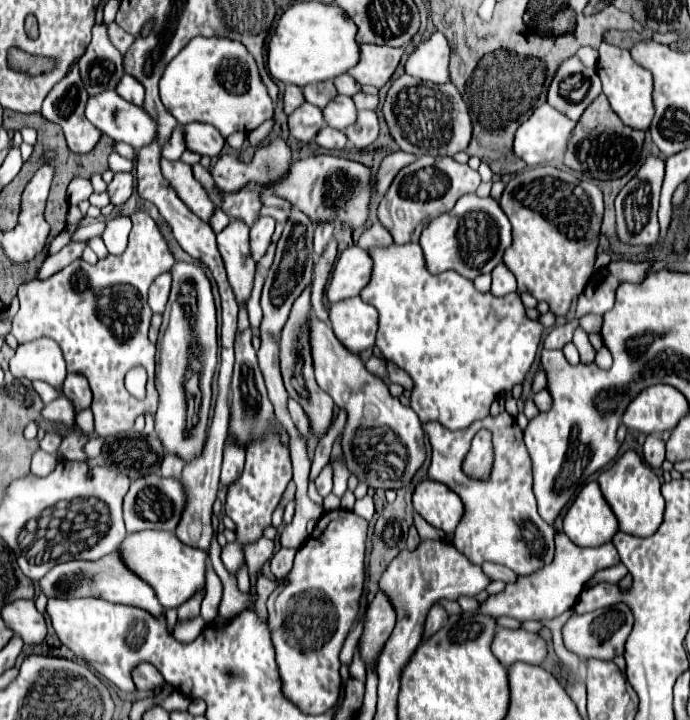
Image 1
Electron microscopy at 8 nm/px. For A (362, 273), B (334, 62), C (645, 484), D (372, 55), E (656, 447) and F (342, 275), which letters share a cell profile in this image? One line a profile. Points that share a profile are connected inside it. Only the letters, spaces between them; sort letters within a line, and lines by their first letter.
A F
B
C
D
E

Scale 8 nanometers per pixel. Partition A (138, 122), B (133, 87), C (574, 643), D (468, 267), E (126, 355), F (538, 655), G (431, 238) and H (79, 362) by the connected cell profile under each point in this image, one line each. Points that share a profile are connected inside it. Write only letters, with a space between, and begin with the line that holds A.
A
B
C
D G
E H
F

